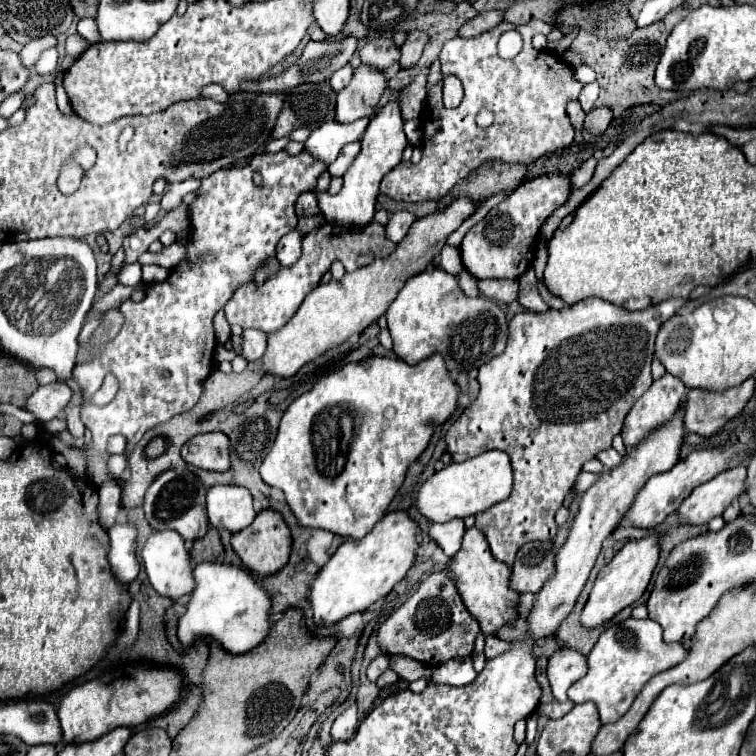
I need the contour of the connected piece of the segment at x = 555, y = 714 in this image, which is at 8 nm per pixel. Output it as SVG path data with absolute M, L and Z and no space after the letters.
M570 699L564 701L564 703L552 701L552 703L548 703L548 705L540 705L540 707L538 707L538 713L548 715L550 719L560 719L560 717L564 717L572 707L574 707L574 701L570 701Z

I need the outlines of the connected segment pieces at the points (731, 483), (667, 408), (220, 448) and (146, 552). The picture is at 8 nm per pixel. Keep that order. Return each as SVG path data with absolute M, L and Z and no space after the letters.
M746 467L722 471L718 477L698 485L680 505L678 515L684 525L702 525L712 517L722 515L724 509L746 491Z
M666 373L662 379L654 381L626 415L624 427L620 431L626 449L634 449L634 445L642 443L648 433L666 425L674 417L684 397L686 385L674 375Z
M220 431L196 435L182 447L182 459L200 469L228 471L230 469L230 439Z
M152 531L152 535L148 537L148 541L142 549L142 559L144 559L148 579L160 595L178 599L178 597L194 591L194 587L196 587L196 581L192 575L194 565L190 559L190 551L186 549L186 541L180 537L178 531Z

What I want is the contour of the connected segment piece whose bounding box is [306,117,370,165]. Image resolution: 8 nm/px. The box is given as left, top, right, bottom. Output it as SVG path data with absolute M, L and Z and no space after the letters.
M364 117L364 119L358 119L354 123L346 123L346 125L342 125L338 121L324 123L322 127L314 129L312 135L308 137L306 151L314 153L318 159L322 159L322 161L326 161L330 165L346 143L360 141L360 137L366 131L368 121L370 119Z

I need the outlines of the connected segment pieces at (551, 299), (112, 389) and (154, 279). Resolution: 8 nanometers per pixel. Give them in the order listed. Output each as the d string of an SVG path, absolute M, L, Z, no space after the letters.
M538 281L537 287L542 299L544 299L552 309L562 309L562 307L566 307L566 303L564 303L558 295L552 295L552 293L546 291L546 287L541 281Z
M107 377L103 382L99 391L92 396L91 403L96 405L108 404L113 399L118 391L118 383L112 382L111 378Z
M144 265L142 267L142 281L144 283L160 283L160 281L164 281L166 277L168 277L168 269L164 269L164 267L158 267L158 265Z

